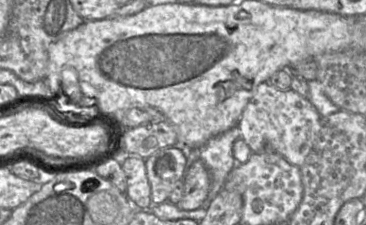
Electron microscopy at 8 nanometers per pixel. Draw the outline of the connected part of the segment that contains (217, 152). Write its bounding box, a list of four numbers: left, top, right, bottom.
[188,126,241,207]

